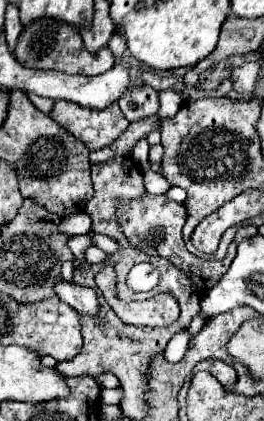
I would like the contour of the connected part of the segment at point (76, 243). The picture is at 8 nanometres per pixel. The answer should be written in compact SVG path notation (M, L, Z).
M72 236L72 238L68 238L68 248L80 260L82 268L88 268L86 260L84 260L84 252L86 252L88 246L92 246L92 240L88 236Z

